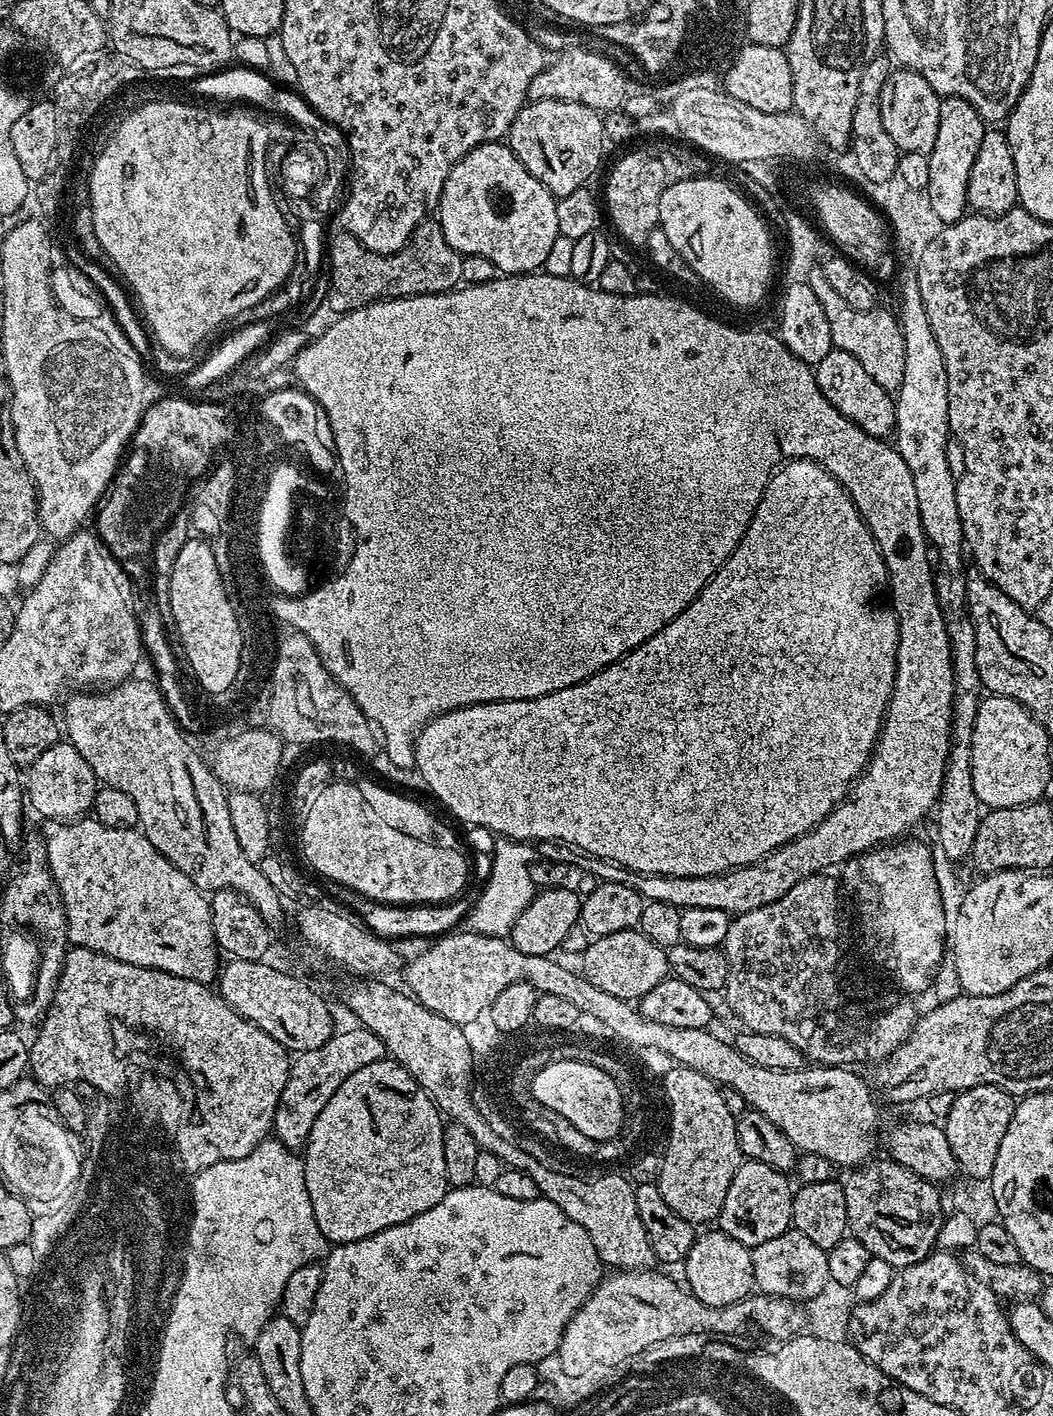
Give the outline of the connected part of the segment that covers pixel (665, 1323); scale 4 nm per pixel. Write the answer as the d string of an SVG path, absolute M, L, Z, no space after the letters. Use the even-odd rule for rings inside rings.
M657 1270L613 1271L605 1275L588 1300L570 1318L560 1339L568 1373L581 1373L587 1364L623 1359L628 1353L655 1349L661 1337L691 1328L724 1328L724 1316L706 1306L685 1285Z

